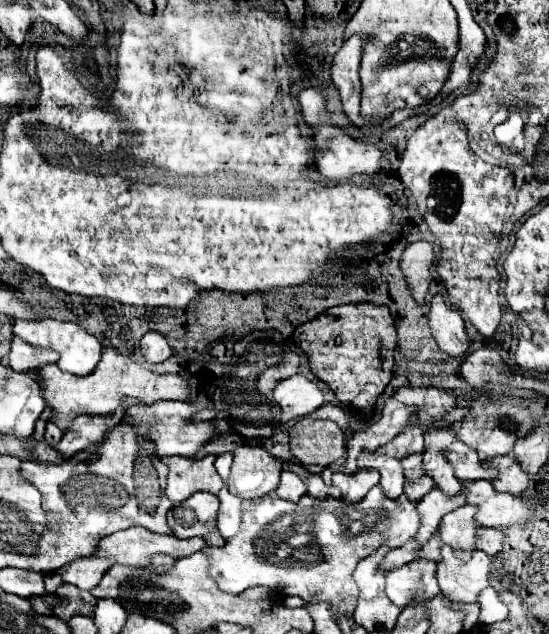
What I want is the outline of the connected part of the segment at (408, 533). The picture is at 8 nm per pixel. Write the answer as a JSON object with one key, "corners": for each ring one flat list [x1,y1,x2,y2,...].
{"corners":[[370,493,362,503,342,503,342,499,314,499,304,495,298,503,278,501,272,497,260,499,256,507,242,513,242,525,238,535,228,539,224,547,202,547,202,553,208,555,208,575,218,585,220,591,238,595,250,587,268,587,270,591,278,591,284,595,296,595,308,603,326,601,332,605,332,615,352,615,358,599,358,589,352,579,352,573,364,557,372,555,382,545,390,549,402,547,408,539,412,539,418,531,418,513,414,503,398,503,388,501,384,495,376,495,370,501]]}

